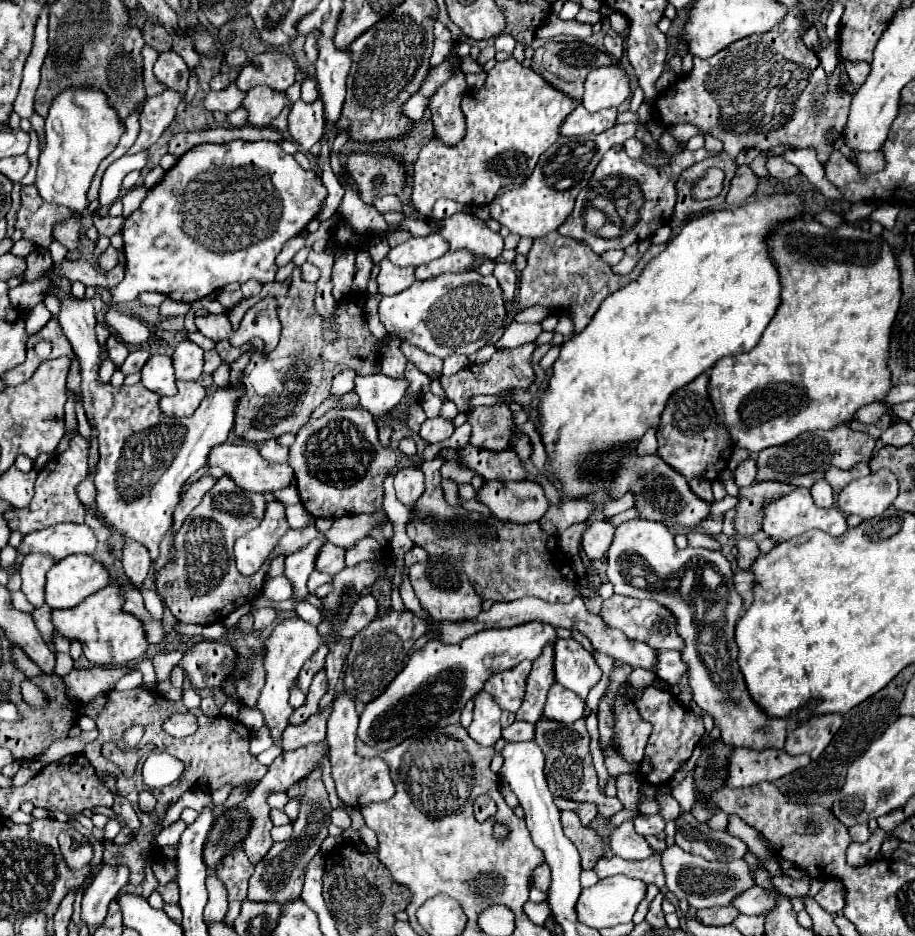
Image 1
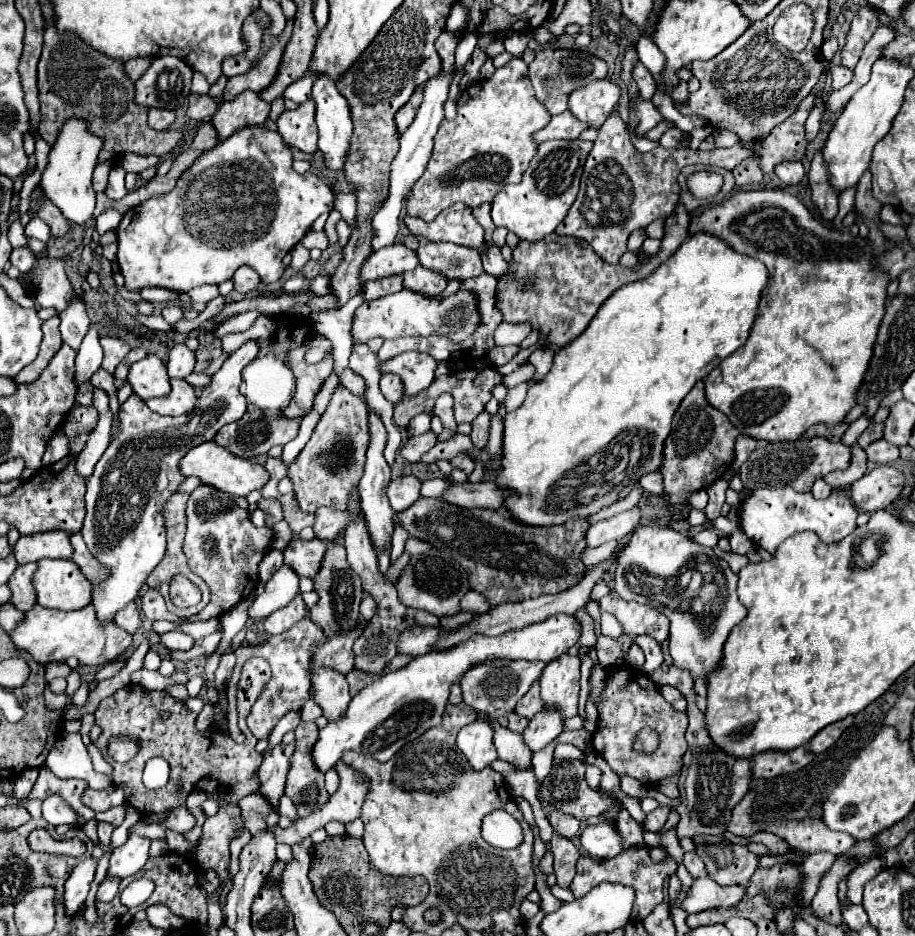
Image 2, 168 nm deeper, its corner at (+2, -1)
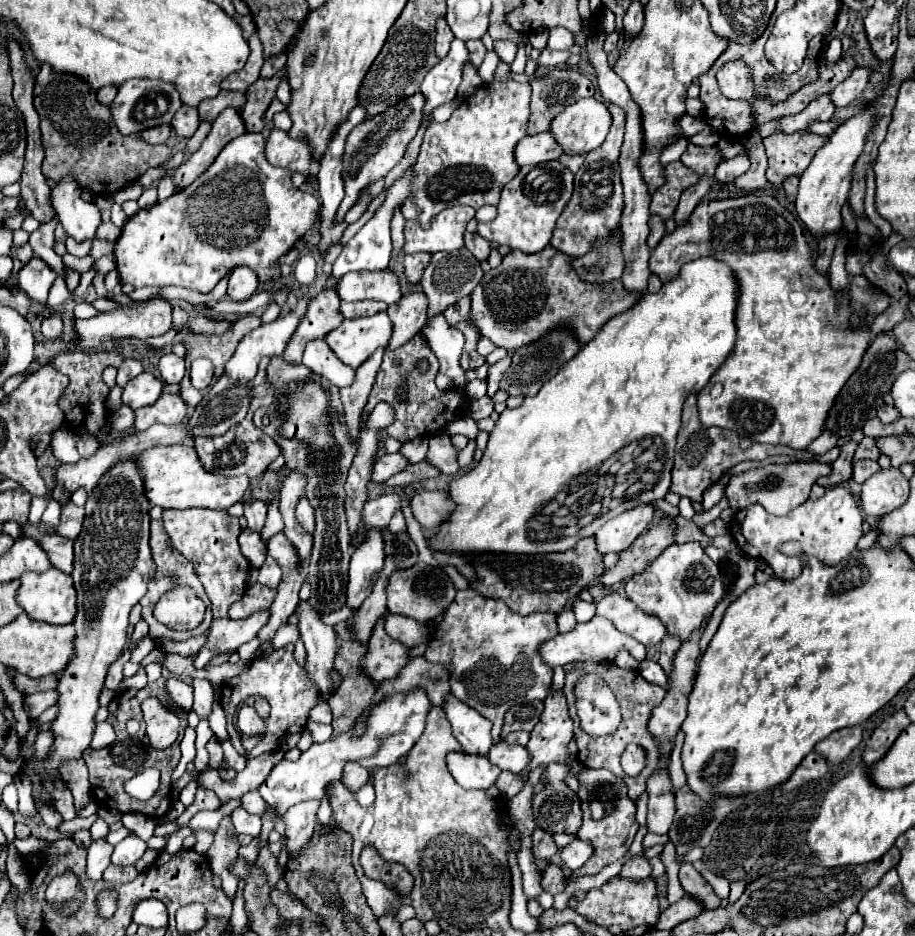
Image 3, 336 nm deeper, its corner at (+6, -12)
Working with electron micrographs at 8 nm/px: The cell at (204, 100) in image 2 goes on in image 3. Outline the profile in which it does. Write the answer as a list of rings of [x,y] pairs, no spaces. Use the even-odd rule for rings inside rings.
[[[182,105],[178,111],[176,111],[176,115],[172,117],[172,121],[170,121],[170,125],[172,125],[172,129],[176,131],[176,135],[180,135],[180,137],[192,137],[194,135],[194,131],[198,129],[198,125],[200,125],[200,119],[198,119],[198,111],[194,109],[194,107],[188,107],[188,105]]]

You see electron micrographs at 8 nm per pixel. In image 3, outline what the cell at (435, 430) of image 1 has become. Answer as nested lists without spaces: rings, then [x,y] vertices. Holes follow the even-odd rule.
[[[400,453],[376,457],[376,459],[374,459],[372,481],[374,481],[374,483],[378,483],[378,481],[386,481],[386,479],[390,479],[392,475],[400,473],[402,469],[406,469],[406,467],[408,467],[408,461],[406,461],[406,457],[402,457]]]

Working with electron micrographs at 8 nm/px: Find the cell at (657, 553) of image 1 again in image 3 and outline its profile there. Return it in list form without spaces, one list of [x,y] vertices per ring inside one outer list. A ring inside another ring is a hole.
[[[694,541],[682,545],[672,543],[666,547],[658,561],[652,561],[644,573],[634,575],[624,589],[640,609],[658,615],[666,629],[672,635],[678,635],[682,641],[686,641],[690,633],[702,625],[704,617],[710,617],[724,593],[718,565],[704,553],[700,543]]]

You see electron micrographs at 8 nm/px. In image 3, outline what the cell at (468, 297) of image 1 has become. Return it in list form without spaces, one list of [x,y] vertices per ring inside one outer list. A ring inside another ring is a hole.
[[[384,311],[374,317],[346,319],[326,335],[326,343],[340,361],[356,369],[378,347],[386,347],[390,341],[392,325]]]

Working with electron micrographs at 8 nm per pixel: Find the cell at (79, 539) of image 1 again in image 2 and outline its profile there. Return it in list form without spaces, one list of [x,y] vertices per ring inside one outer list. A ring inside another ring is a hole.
[[[42,532],[20,536],[14,546],[18,564],[40,562],[44,558],[70,558],[74,548],[70,546],[70,532]]]

